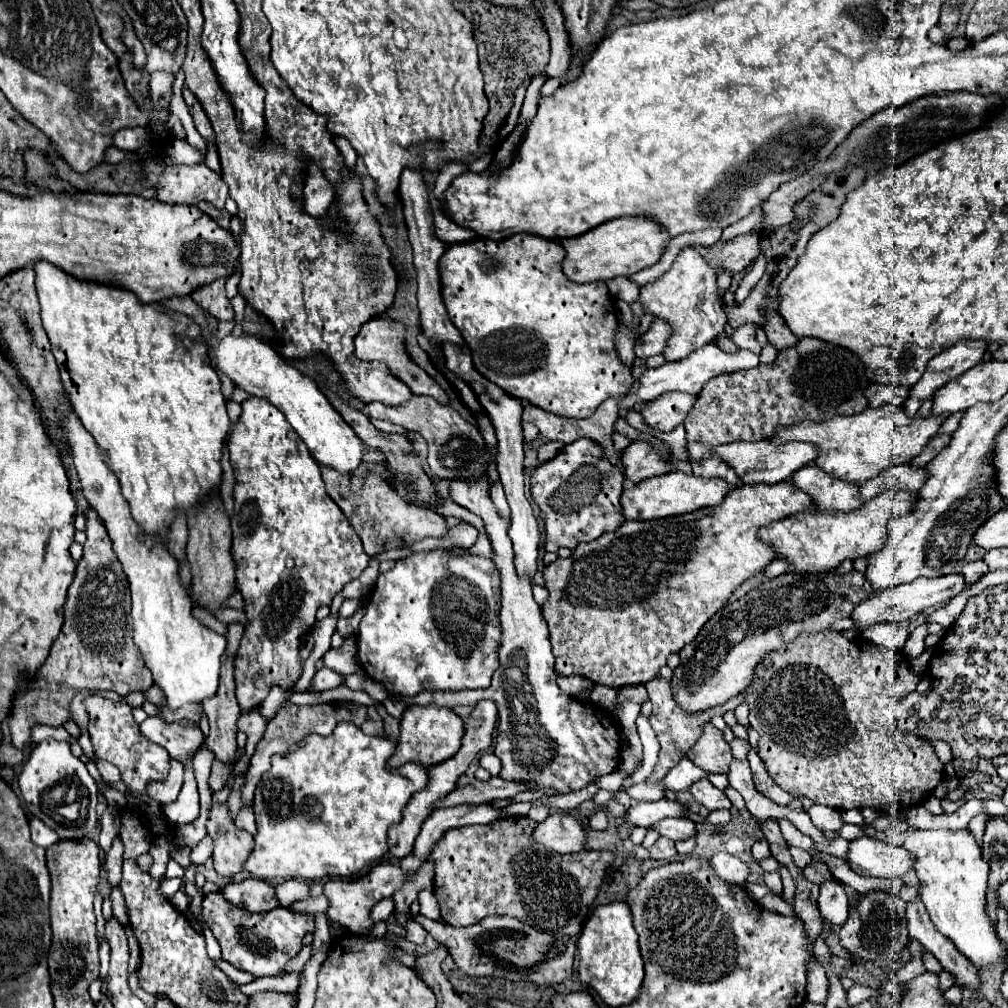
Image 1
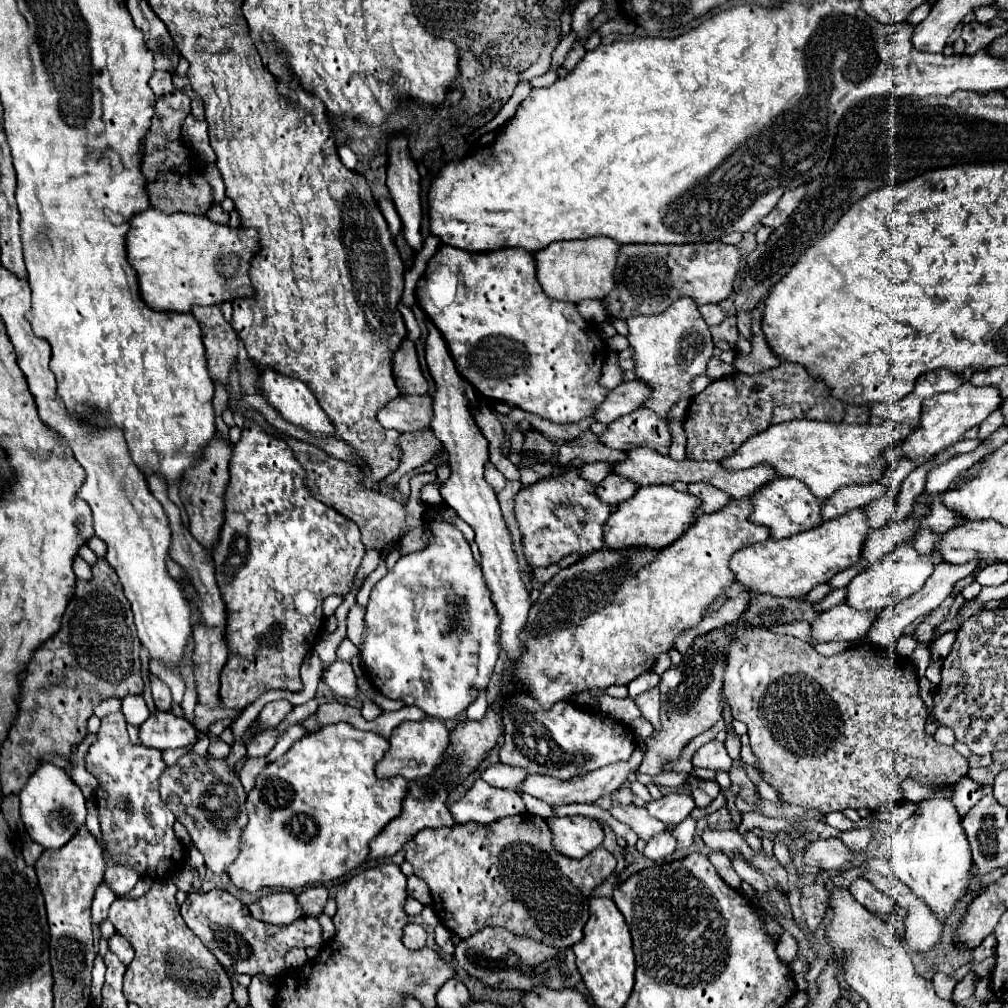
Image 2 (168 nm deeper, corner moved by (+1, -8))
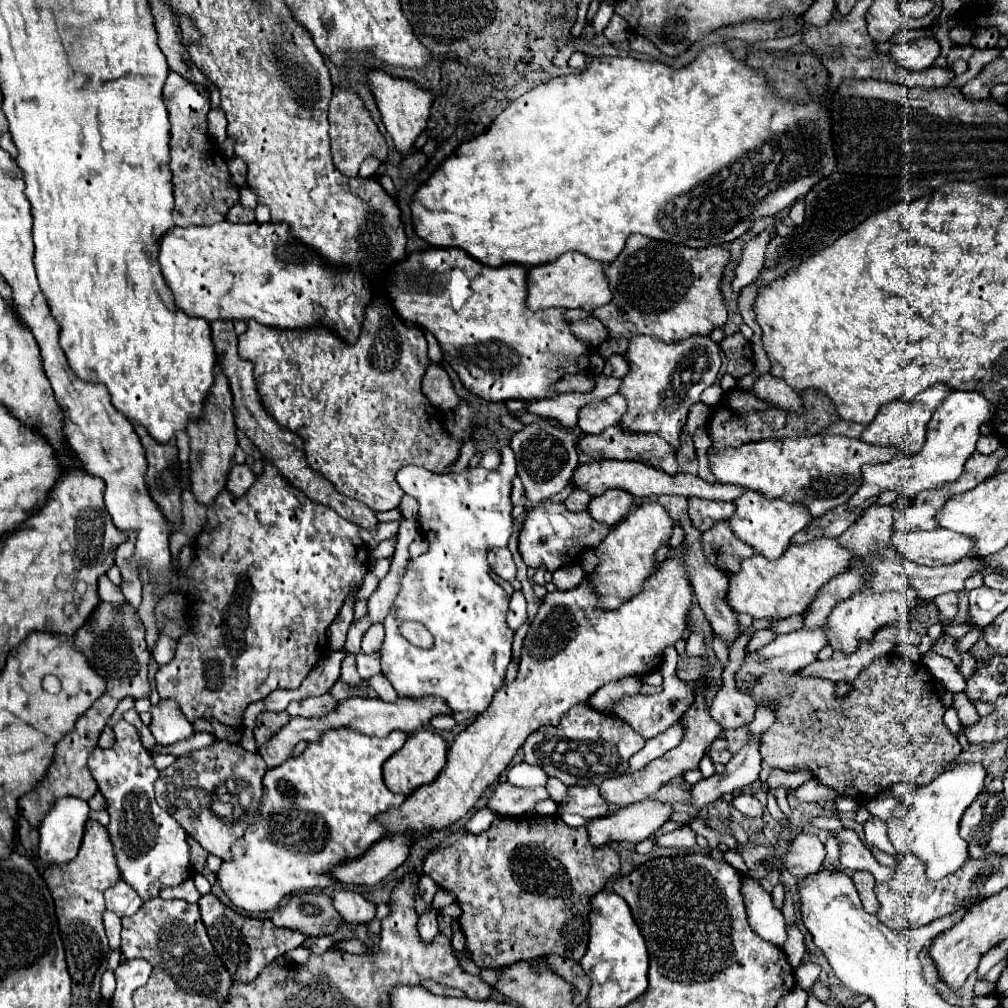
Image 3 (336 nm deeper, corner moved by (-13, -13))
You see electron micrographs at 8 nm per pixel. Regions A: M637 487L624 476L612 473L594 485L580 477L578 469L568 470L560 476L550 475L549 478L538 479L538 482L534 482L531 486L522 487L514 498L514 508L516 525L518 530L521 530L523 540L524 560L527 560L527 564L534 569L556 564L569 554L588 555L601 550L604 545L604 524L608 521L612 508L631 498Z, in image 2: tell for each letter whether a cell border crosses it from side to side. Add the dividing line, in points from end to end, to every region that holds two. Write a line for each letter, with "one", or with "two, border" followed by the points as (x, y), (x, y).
A: two, border (596, 485), (595, 494), (612, 507)

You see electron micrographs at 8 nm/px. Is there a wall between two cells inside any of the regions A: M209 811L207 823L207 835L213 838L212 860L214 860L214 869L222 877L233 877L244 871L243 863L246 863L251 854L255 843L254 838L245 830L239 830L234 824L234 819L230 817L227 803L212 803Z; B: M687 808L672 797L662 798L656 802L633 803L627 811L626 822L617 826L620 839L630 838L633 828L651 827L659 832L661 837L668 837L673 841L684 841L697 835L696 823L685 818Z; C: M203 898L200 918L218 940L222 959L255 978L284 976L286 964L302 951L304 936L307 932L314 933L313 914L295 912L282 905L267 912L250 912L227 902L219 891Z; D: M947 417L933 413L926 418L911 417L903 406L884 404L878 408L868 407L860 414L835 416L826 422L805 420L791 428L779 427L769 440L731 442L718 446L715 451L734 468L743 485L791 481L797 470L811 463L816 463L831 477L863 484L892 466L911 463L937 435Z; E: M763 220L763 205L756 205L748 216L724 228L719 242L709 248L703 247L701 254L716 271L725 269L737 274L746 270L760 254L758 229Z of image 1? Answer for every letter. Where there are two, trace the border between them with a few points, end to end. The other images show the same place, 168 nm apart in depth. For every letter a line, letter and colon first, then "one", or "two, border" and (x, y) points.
A: one
B: two, border (684, 817), (663, 817), (651, 826)
C: one
D: two, border (770, 441), (779, 443), (794, 439), (810, 442), (818, 450), (815, 462)
E: two, border (757, 230), (740, 233), (723, 242), (718, 242)

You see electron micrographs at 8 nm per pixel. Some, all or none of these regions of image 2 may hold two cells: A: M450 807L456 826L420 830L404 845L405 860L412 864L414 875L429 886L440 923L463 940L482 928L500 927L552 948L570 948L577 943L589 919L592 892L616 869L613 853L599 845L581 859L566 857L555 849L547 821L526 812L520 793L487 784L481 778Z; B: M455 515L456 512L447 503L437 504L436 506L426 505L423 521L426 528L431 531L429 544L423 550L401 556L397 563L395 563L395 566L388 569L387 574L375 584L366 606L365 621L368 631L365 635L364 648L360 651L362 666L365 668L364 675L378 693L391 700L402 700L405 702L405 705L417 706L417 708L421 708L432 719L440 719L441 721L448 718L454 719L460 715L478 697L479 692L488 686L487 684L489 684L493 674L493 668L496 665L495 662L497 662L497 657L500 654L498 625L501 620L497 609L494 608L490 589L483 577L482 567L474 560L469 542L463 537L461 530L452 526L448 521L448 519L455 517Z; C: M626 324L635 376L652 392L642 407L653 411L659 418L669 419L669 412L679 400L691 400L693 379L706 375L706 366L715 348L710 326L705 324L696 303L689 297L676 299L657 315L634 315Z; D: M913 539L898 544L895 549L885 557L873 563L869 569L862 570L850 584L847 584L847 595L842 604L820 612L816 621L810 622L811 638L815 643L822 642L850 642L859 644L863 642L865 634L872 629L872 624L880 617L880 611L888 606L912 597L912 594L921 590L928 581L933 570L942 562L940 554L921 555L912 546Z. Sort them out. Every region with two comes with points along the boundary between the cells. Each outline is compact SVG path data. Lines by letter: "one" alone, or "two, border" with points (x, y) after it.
A: two, border (526, 812), (498, 817), (488, 824), (482, 824), (474, 820), (463, 824), (456, 824)
B: one
C: one
D: two, border (844, 603), (858, 610), (879, 611)

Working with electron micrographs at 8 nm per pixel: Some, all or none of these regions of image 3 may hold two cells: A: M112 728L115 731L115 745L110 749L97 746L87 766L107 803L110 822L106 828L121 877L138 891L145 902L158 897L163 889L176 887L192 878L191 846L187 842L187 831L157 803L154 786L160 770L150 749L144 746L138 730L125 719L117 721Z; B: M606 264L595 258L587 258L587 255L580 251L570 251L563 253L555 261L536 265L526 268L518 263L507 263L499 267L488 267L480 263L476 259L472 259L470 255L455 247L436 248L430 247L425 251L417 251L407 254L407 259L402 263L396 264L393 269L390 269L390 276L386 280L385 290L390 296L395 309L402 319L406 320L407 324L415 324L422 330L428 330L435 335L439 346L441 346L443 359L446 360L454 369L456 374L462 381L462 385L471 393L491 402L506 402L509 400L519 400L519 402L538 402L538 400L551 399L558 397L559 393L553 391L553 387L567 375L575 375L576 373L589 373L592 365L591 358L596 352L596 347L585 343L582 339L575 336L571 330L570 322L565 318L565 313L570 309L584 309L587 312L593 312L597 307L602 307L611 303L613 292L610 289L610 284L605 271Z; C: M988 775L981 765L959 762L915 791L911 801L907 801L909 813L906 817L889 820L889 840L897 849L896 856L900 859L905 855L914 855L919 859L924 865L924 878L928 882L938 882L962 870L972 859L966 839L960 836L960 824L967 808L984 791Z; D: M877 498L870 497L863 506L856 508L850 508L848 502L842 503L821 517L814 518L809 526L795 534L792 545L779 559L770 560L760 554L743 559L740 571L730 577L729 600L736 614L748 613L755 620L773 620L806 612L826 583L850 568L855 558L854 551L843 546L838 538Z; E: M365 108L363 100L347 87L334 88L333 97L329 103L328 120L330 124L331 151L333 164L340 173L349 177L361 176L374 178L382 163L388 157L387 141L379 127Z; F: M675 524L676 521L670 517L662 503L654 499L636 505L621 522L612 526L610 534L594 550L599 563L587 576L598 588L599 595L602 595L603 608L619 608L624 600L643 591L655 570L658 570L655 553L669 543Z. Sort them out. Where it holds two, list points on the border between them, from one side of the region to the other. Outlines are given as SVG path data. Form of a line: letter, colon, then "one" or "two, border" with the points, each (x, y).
A: one
B: two, border (528, 268), (526, 270), (527, 305), (535, 310), (551, 306), (562, 306), (566, 310)
C: one
D: two, border (838, 537), (821, 534), (807, 542), (792, 545)
E: two, border (383, 162), (378, 158), (368, 157), (359, 166), (358, 175)
F: one

